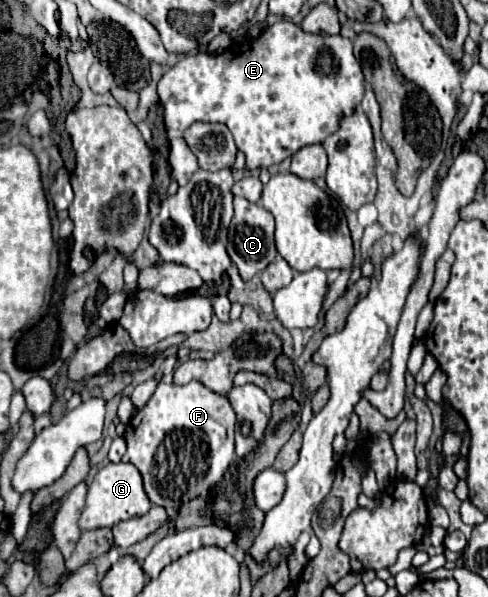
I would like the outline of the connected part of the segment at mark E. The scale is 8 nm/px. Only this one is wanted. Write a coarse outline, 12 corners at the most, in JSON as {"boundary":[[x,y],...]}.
{"boundary":[[280,20],[158,82],[169,139],[230,128],[246,168],[336,132],[352,42]]}

